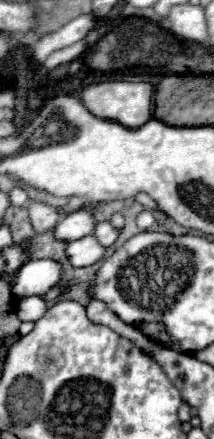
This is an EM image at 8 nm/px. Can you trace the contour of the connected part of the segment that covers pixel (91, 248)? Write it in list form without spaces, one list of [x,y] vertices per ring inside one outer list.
[[[88,235],[88,237],[82,237],[82,239],[70,241],[66,255],[68,255],[68,259],[74,267],[86,267],[86,265],[98,263],[100,259],[104,259],[106,247],[100,245],[94,235]]]

